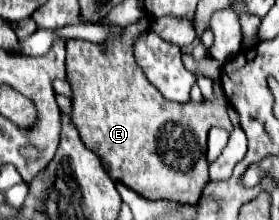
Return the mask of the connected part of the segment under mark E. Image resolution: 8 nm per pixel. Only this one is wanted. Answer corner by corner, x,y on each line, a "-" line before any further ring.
142,16
134,24
128,24
120,36
110,36
102,44
86,40
66,42
66,76
74,90
72,100
72,120
80,132
82,142
92,152
98,152
110,166
110,176
116,182
126,184
130,190
138,192
148,200
170,200
196,204
204,184
208,182
208,162
206,162
206,134
210,128
218,126
232,132
232,124
226,114
226,98
220,82
214,82
216,100
214,102
170,102
148,82
140,66
132,58
132,40
144,30
150,30
150,18

